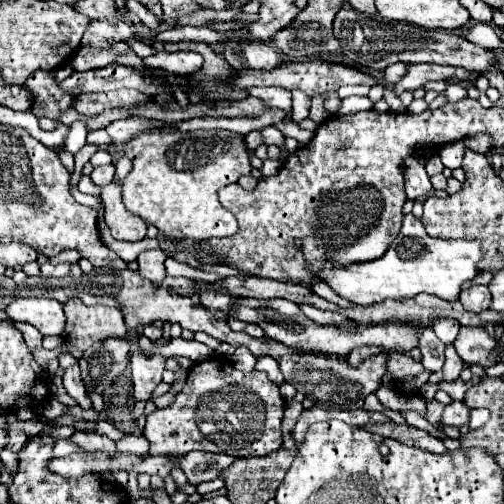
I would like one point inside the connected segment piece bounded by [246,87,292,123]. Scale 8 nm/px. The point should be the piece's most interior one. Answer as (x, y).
(272, 96)

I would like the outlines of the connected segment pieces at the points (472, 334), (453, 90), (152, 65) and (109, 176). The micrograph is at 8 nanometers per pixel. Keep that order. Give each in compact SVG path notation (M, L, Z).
M460 327L454 347L466 363L496 365L496 357L492 355L496 349L496 339L490 337L482 327Z
M452 83L452 85L446 89L446 95L448 95L450 103L456 103L456 101L466 99L466 97L468 97L468 91L466 91L466 87L462 87L462 85L458 85L458 83Z
M160 51L156 55L143 58L143 64L149 69L166 69L174 75L188 75L202 67L204 59L202 55L194 51L178 51L178 53L166 53Z
M110 163L110 165L102 165L102 167L96 167L94 171L92 171L92 181L96 183L96 185L100 185L100 187L104 187L104 185L108 185L112 179L114 179L114 163Z

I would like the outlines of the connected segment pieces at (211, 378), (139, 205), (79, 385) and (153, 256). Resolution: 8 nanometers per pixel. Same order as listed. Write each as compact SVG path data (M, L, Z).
M208 359L202 363L194 363L188 371L188 379L184 389L176 395L172 407L156 409L146 417L144 437L150 441L150 455L164 453L172 457L184 457L190 451L210 451L210 453L226 453L232 457L262 457L282 447L280 425L282 425L284 399L278 391L278 385L268 379L264 371L242 373L226 359Z
M198 129L198 131L146 131L136 135L124 145L124 153L132 161L132 171L128 173L122 199L130 213L150 221L170 239L210 239L210 237L230 237L238 229L238 221L230 211L224 211L218 201L218 189L236 183L240 177L250 175L252 165L246 149L244 135L226 129Z
M78 365L68 367L62 379L64 379L64 387L66 387L68 395L74 397L76 403L78 403L82 409L92 409L92 401L90 401L90 397L88 397L88 393L86 393L86 387L84 387L84 381L82 381L82 377L80 377Z
M152 249L152 251L142 251L138 255L138 273L154 283L160 283L166 277L166 269L164 269L164 261L166 261L166 253L160 249Z

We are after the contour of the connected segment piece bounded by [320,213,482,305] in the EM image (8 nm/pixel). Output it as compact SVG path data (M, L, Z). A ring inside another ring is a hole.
M412 213L404 217L402 223L402 231L400 235L394 239L394 243L390 245L390 249L374 261L364 261L364 263L350 263L346 267L334 265L332 261L324 263L324 269L320 273L320 279L324 283L328 283L332 287L332 291L356 305L372 305L378 301L384 301L386 297L390 299L408 299L408 297L416 297L418 293L430 293L430 295L438 295L446 301L456 301L460 295L460 285L462 281L470 281L478 275L478 261L482 259L482 251L480 251L480 243L478 241L464 241L464 239L434 239L426 233L424 225L420 219L416 219Z

